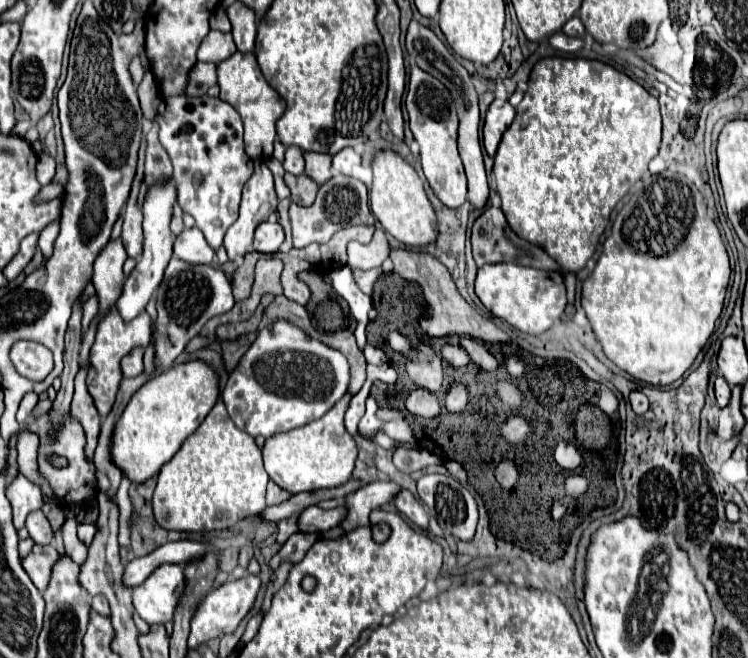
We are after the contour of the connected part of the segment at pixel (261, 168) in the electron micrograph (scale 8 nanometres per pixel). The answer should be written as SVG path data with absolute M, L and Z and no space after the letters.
M255 161L255 171L245 183L239 219L227 229L225 249L229 261L245 257L251 251L255 229L267 221L277 207L277 195L273 189L273 175L263 161Z

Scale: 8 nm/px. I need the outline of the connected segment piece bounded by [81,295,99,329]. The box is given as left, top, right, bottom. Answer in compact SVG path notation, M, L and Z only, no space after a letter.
M93 295L93 297L87 299L85 305L83 305L83 321L81 321L81 329L89 329L89 323L91 323L91 319L95 317L97 309L99 309L99 305L97 305L97 297Z

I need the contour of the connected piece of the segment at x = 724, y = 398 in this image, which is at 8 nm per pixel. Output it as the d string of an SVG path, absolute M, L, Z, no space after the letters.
M717 377L717 381L715 381L715 397L717 397L719 407L725 407L729 403L731 389L729 389L729 385L727 385L727 381L723 377Z

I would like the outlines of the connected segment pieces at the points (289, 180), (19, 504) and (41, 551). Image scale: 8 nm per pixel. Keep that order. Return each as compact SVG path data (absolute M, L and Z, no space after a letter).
M287 173L285 183L291 189L291 201L293 203L297 203L297 205L313 205L317 189L319 189L319 185L313 179L309 179L307 175L293 177L293 175Z
M17 473L17 477L7 485L7 499L13 507L15 529L23 529L27 515L35 509L41 509L45 503L41 487L31 483L23 473Z
M61 528L54 535L53 540L48 545L35 545L33 551L23 559L23 569L29 573L33 585L39 591L45 591L51 579L51 571L53 565L61 559L61 555L65 553L63 540L61 536Z

